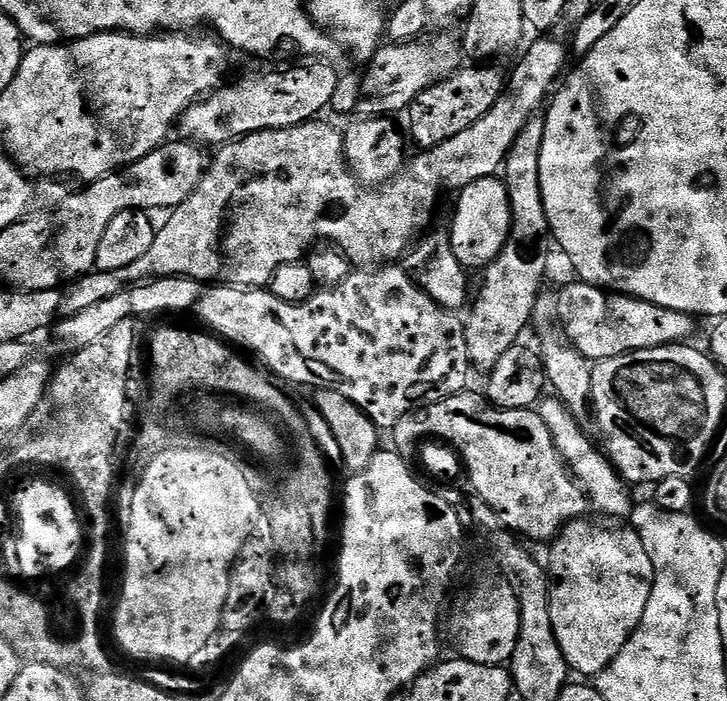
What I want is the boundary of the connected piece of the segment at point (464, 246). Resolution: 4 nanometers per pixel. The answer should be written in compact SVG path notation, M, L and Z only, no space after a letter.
M491 176L478 182L470 182L470 186L460 189L456 200L456 217L452 220L450 235L452 249L463 268L483 270L498 258L502 246L506 246L512 215L510 214L510 198L503 179Z

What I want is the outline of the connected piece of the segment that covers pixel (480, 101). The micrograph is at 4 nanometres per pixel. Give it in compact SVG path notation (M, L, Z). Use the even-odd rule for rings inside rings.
M496 66L461 67L460 71L454 73L454 75L447 76L442 82L422 90L422 94L418 94L418 98L414 98L412 105L406 109L406 117L408 116L406 132L410 137L411 143L413 140L417 144L417 149L427 150L442 146L442 142L447 142L449 138L454 138L454 134L462 134L462 130L470 130L470 126L474 126L474 122L478 122L478 118L482 118L492 109L494 102L498 102L498 98L504 93L506 87L505 69L492 67Z

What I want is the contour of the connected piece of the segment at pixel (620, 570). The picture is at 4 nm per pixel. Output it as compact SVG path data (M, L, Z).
M581 518L571 520L565 524L560 531L559 536L551 541L552 553L546 559L546 571L550 581L550 622L554 622L554 634L558 646L562 650L562 654L566 658L569 669L573 673L581 672L581 677L595 678L599 676L602 670L606 670L606 666L610 666L610 662L614 662L614 658L618 658L618 654L622 650L622 646L626 646L626 642L636 633L642 622L642 614L646 614L646 602L650 602L650 594L652 593L652 583L656 577L654 566L650 562L650 554L648 548L642 546L642 538L637 534L636 529L631 526L625 526L620 522L604 522L608 524L599 524L596 520L588 520L589 518Z

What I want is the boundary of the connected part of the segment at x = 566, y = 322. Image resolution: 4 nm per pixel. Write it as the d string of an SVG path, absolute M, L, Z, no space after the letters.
M575 283L566 285L558 292L562 305L562 323L568 341L589 362L618 358L627 352L661 348L663 344L683 344L691 341L697 321L684 312L663 308L633 296L595 288L592 284Z

